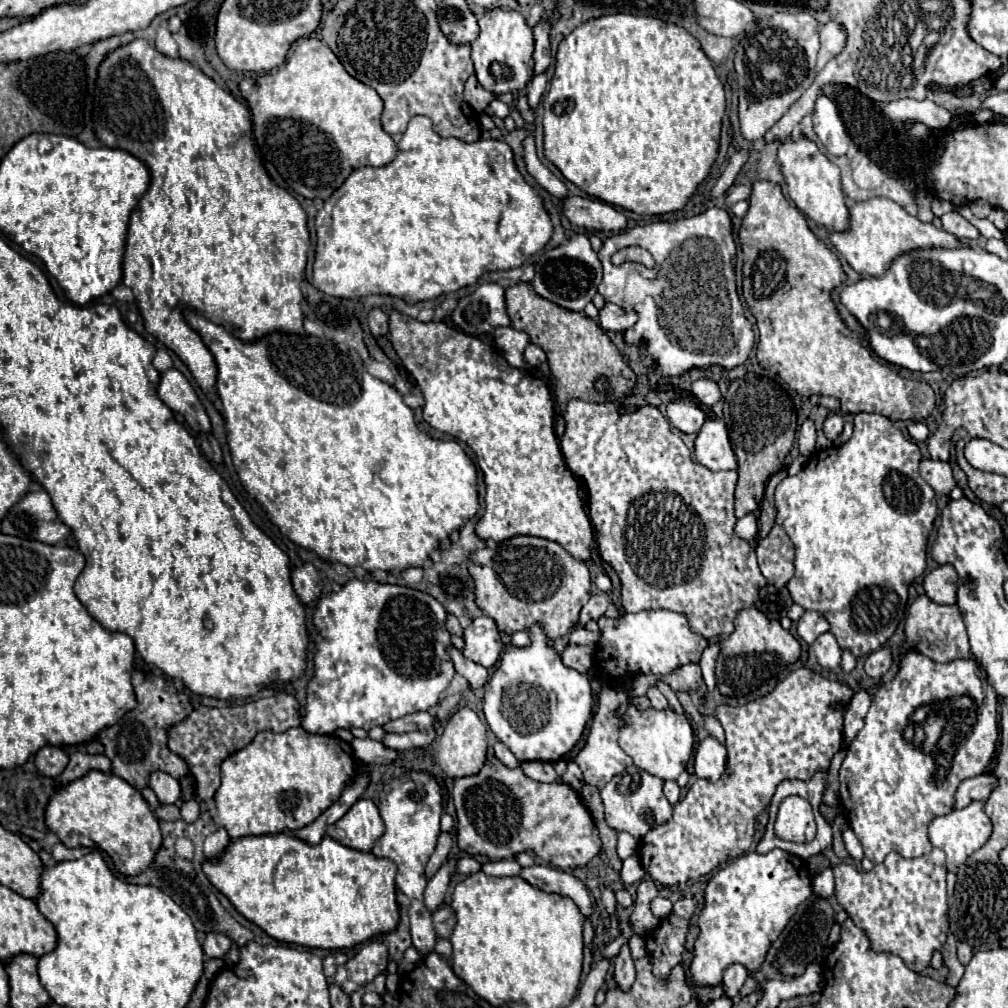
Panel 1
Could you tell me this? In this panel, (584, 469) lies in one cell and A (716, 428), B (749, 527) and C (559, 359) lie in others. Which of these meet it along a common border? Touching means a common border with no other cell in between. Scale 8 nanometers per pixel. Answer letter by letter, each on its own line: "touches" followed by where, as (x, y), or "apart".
A: touches (711, 469)
B: touches (738, 535)
C: touches (590, 401)

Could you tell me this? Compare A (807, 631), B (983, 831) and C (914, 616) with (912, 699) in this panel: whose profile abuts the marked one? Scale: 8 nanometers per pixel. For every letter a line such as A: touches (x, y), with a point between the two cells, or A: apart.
A: apart
B: touches (931, 822)
C: touches (934, 659)

